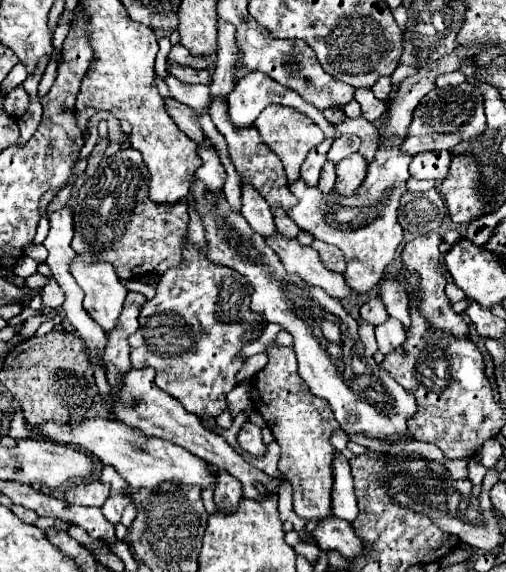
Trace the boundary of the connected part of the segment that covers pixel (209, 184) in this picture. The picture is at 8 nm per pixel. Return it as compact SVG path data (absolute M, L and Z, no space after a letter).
M198 147L198 155L202 157L204 163L202 163L202 167L198 167L194 177L204 181L208 191L220 191L224 187L224 181L226 181L226 171L220 163L220 157L218 157L216 149L214 147L210 147L210 149Z

